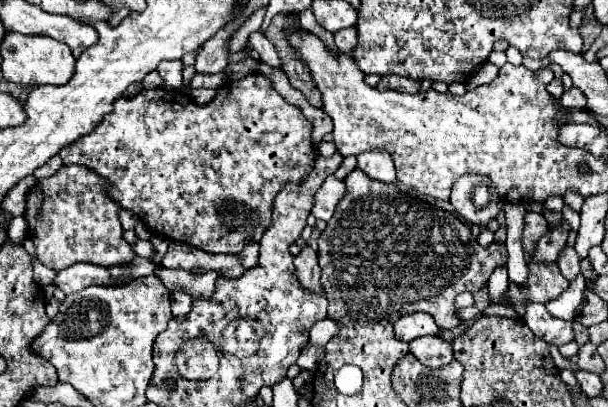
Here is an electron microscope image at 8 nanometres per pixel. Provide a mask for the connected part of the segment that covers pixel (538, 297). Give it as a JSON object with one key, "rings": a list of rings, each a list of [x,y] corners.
{"rings":[[[528,264],[528,266],[530,266],[528,286],[514,288],[514,284],[510,284],[510,290],[506,293],[506,306],[514,306],[514,304],[524,306],[524,300],[546,304],[568,288],[568,280],[560,274],[558,264],[542,264],[542,266]]]}

